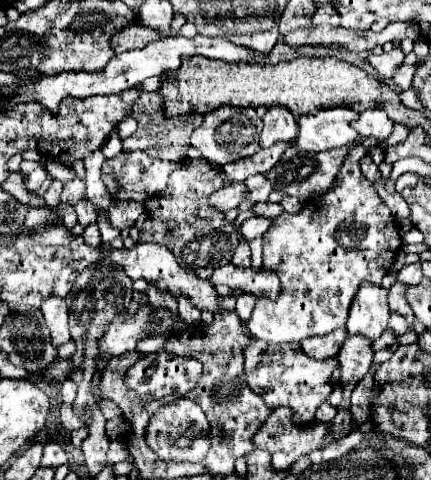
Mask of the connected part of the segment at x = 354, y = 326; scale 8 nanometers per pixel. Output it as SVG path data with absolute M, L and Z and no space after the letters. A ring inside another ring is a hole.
M364 282L358 288L358 294L354 296L348 322L346 322L348 336L360 334L370 340L376 340L382 336L390 318L386 294L388 290L382 288L380 284Z

